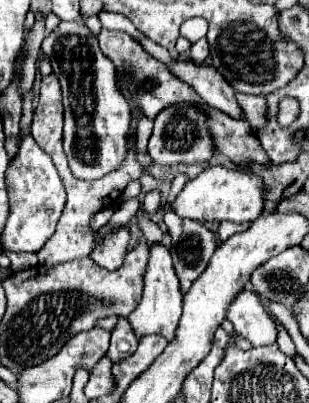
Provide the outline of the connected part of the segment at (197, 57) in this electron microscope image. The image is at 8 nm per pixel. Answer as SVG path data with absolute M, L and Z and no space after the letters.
M201 38L201 40L197 40L197 42L191 46L191 58L193 58L195 62L203 62L203 60L207 60L207 56L209 56L209 44L207 44L205 38Z

